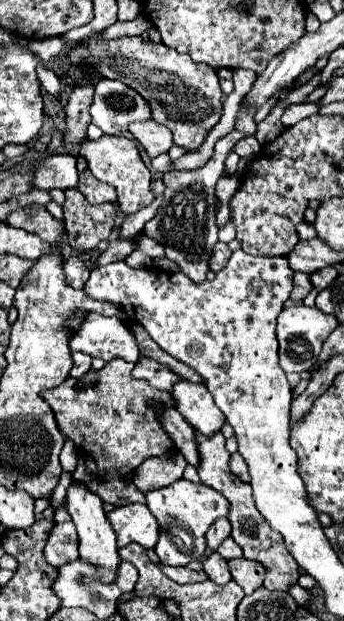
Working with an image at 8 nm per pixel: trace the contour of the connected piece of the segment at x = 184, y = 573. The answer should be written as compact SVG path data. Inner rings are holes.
M193 561L185 567L169 567L169 565L163 565L159 563L157 565L169 579L177 581L177 583L197 583L197 581L205 581L207 575L203 571L203 565L201 561Z

